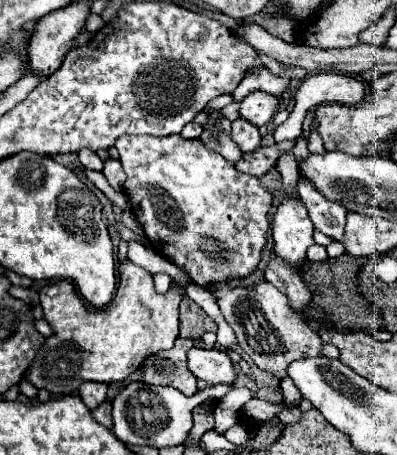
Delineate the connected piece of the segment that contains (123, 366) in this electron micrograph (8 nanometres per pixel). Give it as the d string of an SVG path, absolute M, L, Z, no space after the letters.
M130 260L120 270L114 300L102 310L92 310L82 298L58 298L66 292L76 292L66 280L44 286L40 290L40 306L44 320L52 328L52 336L36 352L24 378L34 388L44 388L52 396L74 394L72 390L78 390L82 382L112 384L126 380L148 356L172 348L178 338L178 306L185 290L186 285L174 281L165 294L158 294L152 276Z

